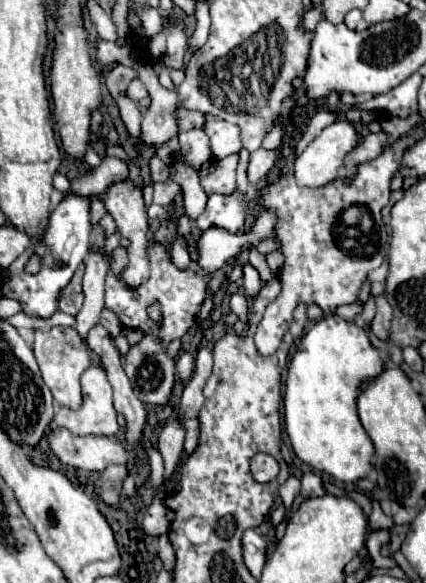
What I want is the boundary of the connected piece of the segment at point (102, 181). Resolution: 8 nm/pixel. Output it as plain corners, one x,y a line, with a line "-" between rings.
105,157
101,161
101,165
91,175
85,175
81,179
73,179
69,191
83,195
83,197
101,195
113,181
127,179
127,171
129,169
127,169
125,161
119,161
115,157

